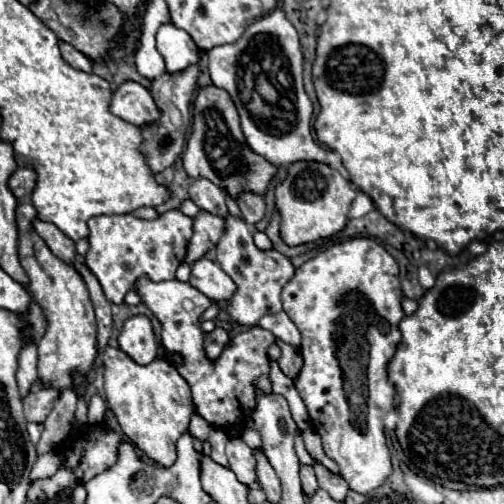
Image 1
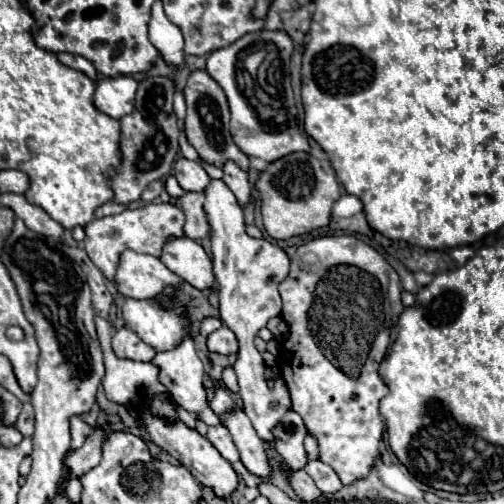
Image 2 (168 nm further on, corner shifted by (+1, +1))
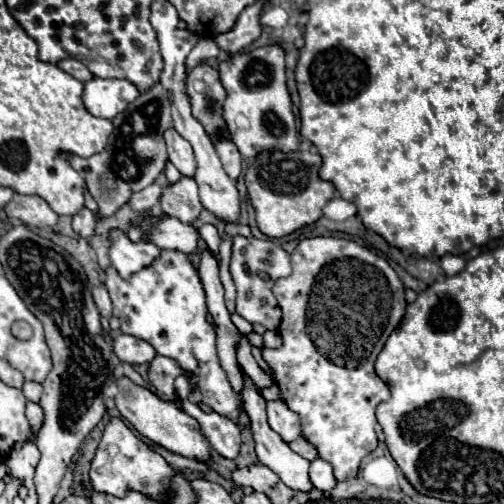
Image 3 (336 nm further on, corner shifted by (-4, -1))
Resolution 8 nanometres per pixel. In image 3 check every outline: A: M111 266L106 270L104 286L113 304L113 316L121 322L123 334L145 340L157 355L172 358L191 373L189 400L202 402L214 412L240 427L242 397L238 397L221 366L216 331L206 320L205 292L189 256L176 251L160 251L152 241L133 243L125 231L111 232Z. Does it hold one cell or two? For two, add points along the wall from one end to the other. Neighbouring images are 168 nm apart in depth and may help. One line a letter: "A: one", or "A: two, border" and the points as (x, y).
A: two, border (161, 251), (153, 263), (136, 271), (127, 280), (111, 264)

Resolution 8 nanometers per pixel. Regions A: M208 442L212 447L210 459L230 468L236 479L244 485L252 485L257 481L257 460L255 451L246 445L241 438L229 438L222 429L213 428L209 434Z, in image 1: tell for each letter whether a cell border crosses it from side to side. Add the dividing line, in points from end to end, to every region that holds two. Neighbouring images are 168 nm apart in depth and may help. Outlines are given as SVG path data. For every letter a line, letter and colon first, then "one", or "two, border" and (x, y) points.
A: two, border (229, 438), (224, 446), (224, 454), (229, 467)

